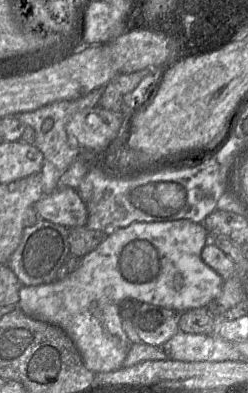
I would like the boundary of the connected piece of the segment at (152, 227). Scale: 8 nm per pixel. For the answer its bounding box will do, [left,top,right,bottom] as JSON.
[18,219,224,373]

